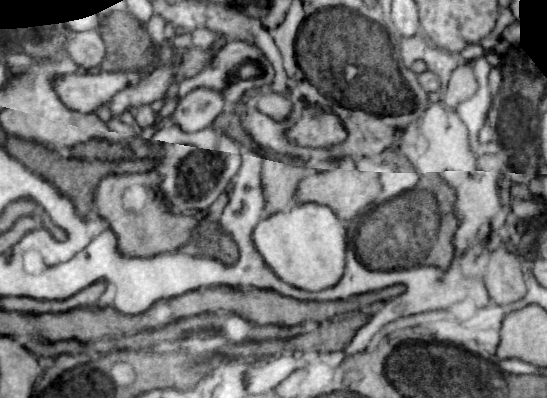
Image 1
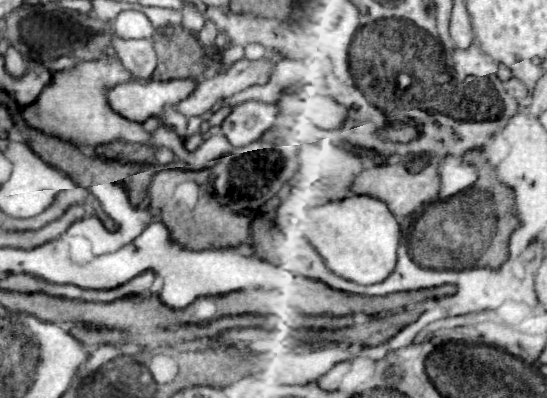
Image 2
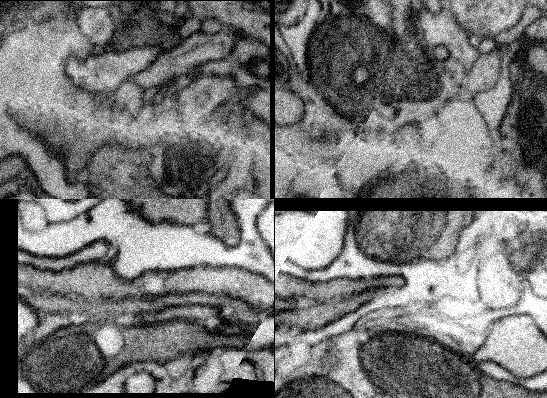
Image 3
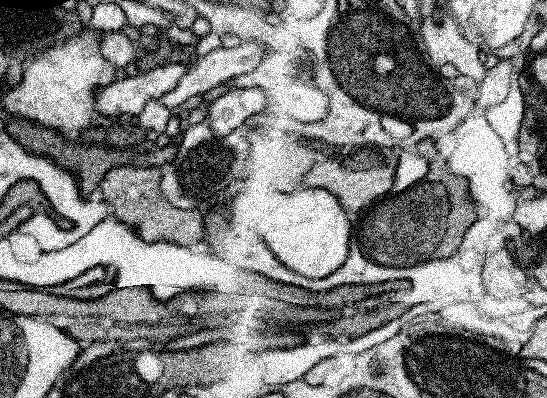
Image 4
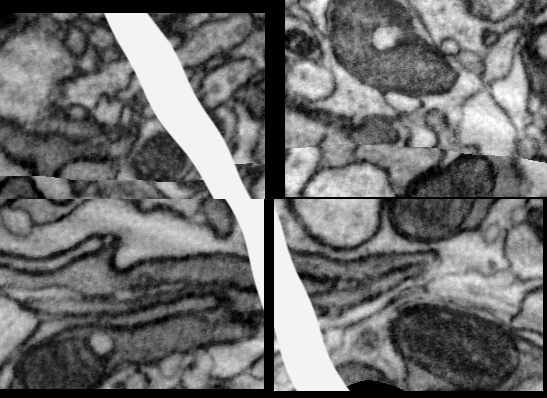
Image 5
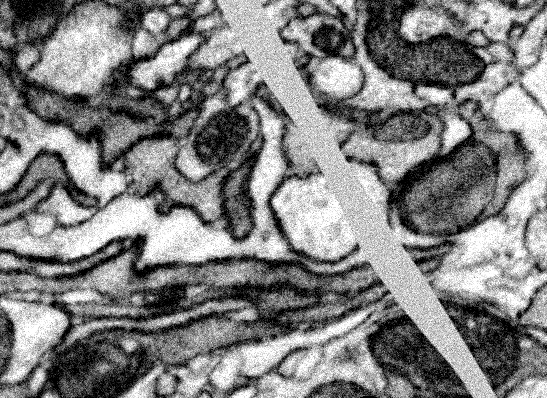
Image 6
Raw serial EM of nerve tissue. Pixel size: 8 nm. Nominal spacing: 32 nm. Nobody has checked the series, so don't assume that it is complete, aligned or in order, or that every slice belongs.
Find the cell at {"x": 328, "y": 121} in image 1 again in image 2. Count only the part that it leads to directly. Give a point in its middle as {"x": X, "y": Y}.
{"x": 404, "y": 133}

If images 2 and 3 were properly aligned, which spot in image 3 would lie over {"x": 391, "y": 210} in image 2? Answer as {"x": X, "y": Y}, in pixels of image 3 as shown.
{"x": 339, "y": 184}

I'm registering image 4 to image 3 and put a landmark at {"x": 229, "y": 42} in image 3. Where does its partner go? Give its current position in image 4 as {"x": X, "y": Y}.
{"x": 252, "y": 56}

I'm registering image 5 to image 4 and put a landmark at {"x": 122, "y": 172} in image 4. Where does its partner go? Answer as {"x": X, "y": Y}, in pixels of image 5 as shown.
{"x": 75, "y": 167}

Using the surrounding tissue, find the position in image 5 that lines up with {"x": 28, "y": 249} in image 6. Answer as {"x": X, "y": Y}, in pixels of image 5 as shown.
{"x": 5, "y": 242}

